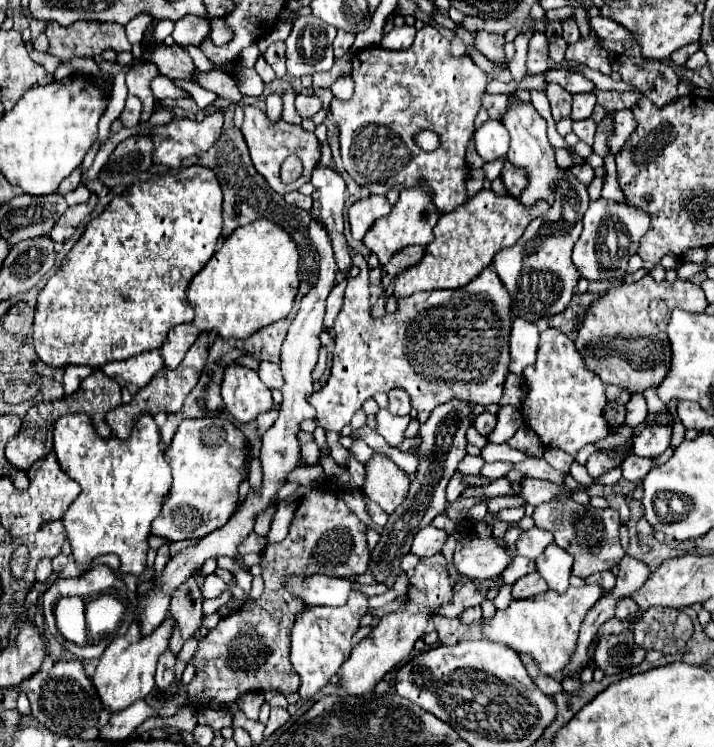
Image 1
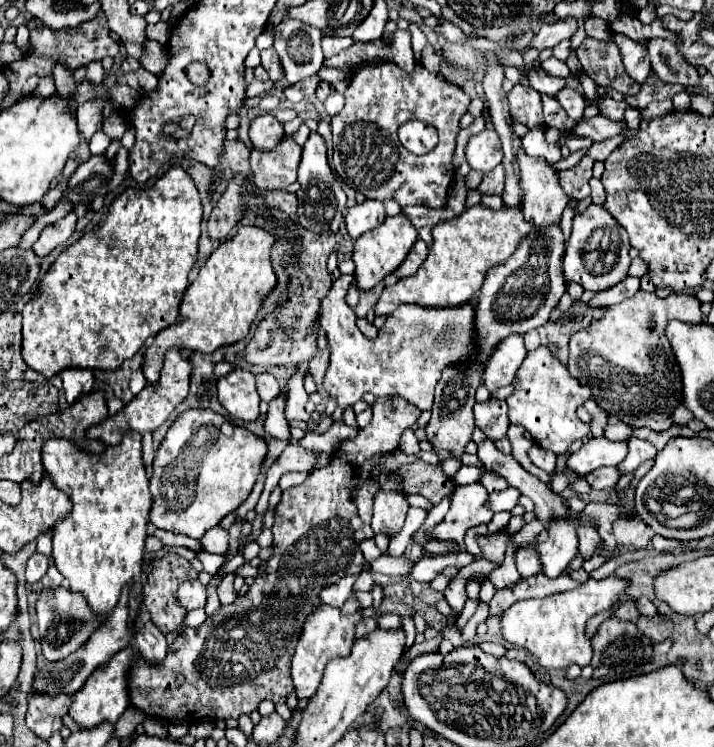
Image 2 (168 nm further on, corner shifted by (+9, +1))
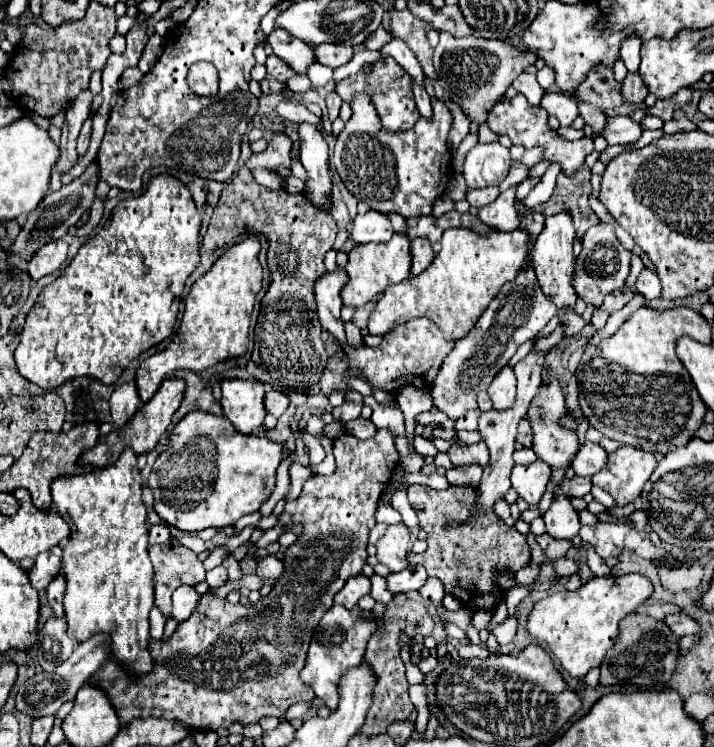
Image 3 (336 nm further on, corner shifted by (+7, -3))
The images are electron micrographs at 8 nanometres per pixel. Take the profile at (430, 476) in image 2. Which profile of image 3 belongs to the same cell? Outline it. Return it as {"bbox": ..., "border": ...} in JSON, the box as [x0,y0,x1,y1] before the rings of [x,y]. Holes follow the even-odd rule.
{"bbox":[407,484,529,609],"border":[[[413,484],[407,488],[407,497],[419,517],[419,527],[427,531],[427,551],[421,555],[409,553],[409,563],[421,563],[429,577],[439,577],[445,583],[447,593],[457,597],[463,605],[481,609],[493,609],[503,591],[491,587],[501,575],[513,575],[529,563],[529,545],[525,535],[517,529],[509,529],[501,517],[493,511],[471,513],[475,491],[467,487],[449,487],[447,491],[435,491],[431,487]]]}

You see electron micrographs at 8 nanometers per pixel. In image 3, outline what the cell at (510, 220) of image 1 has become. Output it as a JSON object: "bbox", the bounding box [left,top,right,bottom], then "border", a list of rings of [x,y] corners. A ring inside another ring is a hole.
{"bbox":[369,227,531,339],"border":[[[465,227],[447,229],[441,239],[441,251],[429,269],[385,289],[369,317],[369,333],[385,335],[395,325],[415,317],[427,317],[445,333],[447,339],[461,339],[499,293],[501,285],[515,279],[517,271],[525,265],[529,249],[531,237],[525,229],[491,233],[477,233]]]}

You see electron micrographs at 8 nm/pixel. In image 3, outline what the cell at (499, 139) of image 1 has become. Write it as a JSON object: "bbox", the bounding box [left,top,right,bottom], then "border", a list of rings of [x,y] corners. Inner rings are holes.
{"bbox":[463,143,511,189],"border":[[[477,143],[465,159],[463,177],[471,189],[499,185],[511,167],[509,149],[495,143]]]}

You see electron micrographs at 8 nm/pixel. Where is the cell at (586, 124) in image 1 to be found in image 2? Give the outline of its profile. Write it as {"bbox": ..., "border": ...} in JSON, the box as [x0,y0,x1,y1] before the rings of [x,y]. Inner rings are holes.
{"bbox":[573,115,625,141],"border":[[[597,115],[595,119],[581,119],[573,133],[577,137],[591,137],[593,141],[603,141],[603,139],[609,139],[609,137],[615,137],[619,135],[623,129],[625,129],[625,121],[613,121],[609,117],[603,117],[603,115]]]}

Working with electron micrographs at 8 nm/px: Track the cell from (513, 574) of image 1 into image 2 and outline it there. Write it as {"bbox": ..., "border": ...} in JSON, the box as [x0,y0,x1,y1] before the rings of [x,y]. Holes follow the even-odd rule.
{"bbox":[517,547,541,577],"border":[[[533,547],[517,551],[517,569],[523,577],[533,577],[541,573],[541,559],[537,555],[539,553]]]}

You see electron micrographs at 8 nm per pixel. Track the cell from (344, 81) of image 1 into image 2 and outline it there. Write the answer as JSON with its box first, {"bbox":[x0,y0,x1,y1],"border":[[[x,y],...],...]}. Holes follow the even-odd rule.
{"bbox":[325,91,343,117],"border":[[[333,91],[325,101],[325,111],[329,113],[329,117],[335,117],[341,113],[341,109],[343,109],[343,95]]]}

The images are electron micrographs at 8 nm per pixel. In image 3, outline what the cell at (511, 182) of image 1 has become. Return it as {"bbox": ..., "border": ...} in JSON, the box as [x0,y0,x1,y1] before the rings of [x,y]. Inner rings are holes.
{"bbox":[467,187,499,207],"border":[[[489,187],[489,189],[471,189],[467,193],[467,201],[475,207],[485,207],[489,205],[491,201],[495,201],[499,197],[499,187]]]}

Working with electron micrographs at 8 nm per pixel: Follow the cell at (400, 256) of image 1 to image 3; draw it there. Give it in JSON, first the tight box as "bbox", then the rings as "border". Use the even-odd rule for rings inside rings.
{"bbox":[411,239,435,275],"border":[[[413,239],[411,241],[411,255],[413,255],[413,265],[411,265],[411,275],[419,275],[421,271],[425,271],[431,265],[431,257],[435,257],[435,253],[431,255],[431,245],[425,239]]]}

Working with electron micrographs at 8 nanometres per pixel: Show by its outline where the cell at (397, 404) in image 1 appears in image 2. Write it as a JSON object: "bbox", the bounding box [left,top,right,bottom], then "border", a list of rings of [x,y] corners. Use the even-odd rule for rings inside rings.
{"bbox":[129,397,421,721],"border":[[[401,397],[377,399],[373,405],[373,419],[365,429],[359,429],[355,439],[347,439],[335,451],[331,463],[325,469],[313,469],[307,481],[299,487],[283,491],[279,505],[275,507],[273,525],[273,555],[261,563],[255,583],[249,587],[247,595],[235,599],[231,605],[221,605],[207,621],[195,629],[185,629],[177,635],[173,645],[169,645],[165,661],[159,665],[147,663],[141,655],[135,655],[129,667],[129,703],[135,709],[145,711],[151,717],[163,719],[183,719],[183,721],[219,721],[219,719],[239,719],[241,715],[251,715],[261,701],[269,699],[273,703],[287,701],[287,695],[295,691],[291,671],[291,657],[295,653],[303,621],[321,605],[321,589],[337,583],[345,575],[359,575],[365,569],[365,557],[359,549],[363,539],[371,539],[375,533],[371,525],[365,525],[353,503],[353,495],[359,485],[371,479],[373,457],[393,453],[399,449],[399,437],[405,429],[413,427],[421,411]],[[177,675],[185,677],[185,683],[175,683]]]}

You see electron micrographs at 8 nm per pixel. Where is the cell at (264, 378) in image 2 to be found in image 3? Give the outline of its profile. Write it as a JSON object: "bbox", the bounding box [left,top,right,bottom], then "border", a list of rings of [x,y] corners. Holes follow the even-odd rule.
{"bbox":[265,385,289,417],"border":[[[265,385],[265,409],[267,409],[271,415],[279,417],[279,415],[287,409],[287,405],[289,405],[289,399],[287,399],[285,393],[275,391],[273,387]]]}

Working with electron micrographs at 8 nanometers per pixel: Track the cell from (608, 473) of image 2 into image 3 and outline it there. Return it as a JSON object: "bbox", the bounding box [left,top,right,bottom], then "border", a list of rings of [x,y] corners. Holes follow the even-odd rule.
{"bbox":[561,477,593,497],"border":[[[573,477],[573,479],[565,479],[561,483],[561,491],[569,497],[583,497],[591,491],[593,483],[591,483],[591,477]]]}

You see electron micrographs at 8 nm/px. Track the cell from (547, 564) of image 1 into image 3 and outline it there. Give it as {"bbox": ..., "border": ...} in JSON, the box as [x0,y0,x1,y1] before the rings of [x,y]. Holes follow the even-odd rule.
{"bbox":[543,495,581,541],"border":[[[565,495],[555,497],[549,511],[543,515],[543,521],[547,525],[547,533],[553,539],[569,539],[569,541],[573,541],[573,537],[579,535],[581,525],[579,525],[577,511],[573,509],[573,505],[569,503],[569,499]]]}

